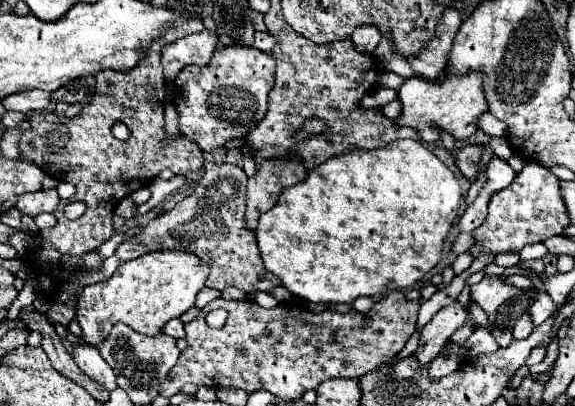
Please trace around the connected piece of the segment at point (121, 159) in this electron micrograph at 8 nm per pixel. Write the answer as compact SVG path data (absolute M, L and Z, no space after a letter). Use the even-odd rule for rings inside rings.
M189 18L183 22L175 22L173 26L169 26L165 30L165 34L159 34L157 38L153 38L151 46L145 50L145 56L141 58L141 62L137 62L137 66L133 66L131 70L101 70L95 78L97 78L97 94L93 96L93 100L89 102L89 106L85 106L85 110L81 110L81 114L73 116L73 118L65 118L65 116L37 116L31 118L31 128L25 130L19 138L19 160L27 160L33 162L37 166L41 166L41 170L47 176L55 176L61 182L71 182L75 186L75 194L69 199L61 200L59 208L53 212L53 216L57 218L57 226L55 230L45 230L41 236L45 240L49 240L53 244L53 248L61 250L61 254L83 254L85 250L95 250L97 246L101 246L105 240L109 240L113 236L113 210L115 206L129 196L131 192L149 186L151 178L157 178L157 174L165 168L169 168L173 174L187 174L187 172L195 172L203 168L203 152L201 148L189 140L187 136L177 136L173 138L167 146L163 146L161 142L167 138L165 132L165 120L163 120L163 102L165 102L165 78L163 78L163 70L159 64L159 54L161 48L181 36L193 34L193 32L201 32L205 26L199 18ZM115 122L123 122L131 136L129 140L117 140L111 132ZM79 200L87 206L87 212L77 218L77 220L67 220L63 216L63 208L68 204Z

